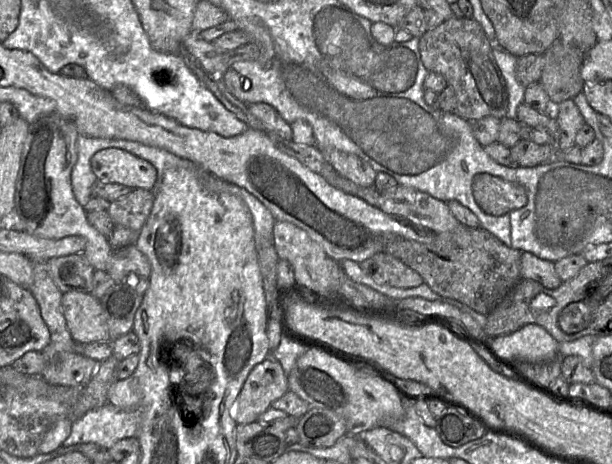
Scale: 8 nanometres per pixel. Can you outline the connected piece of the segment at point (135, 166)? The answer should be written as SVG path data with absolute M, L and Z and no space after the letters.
M101 149L91 158L91 168L103 183L116 183L131 189L154 191L158 185L156 168L148 161L123 149Z

